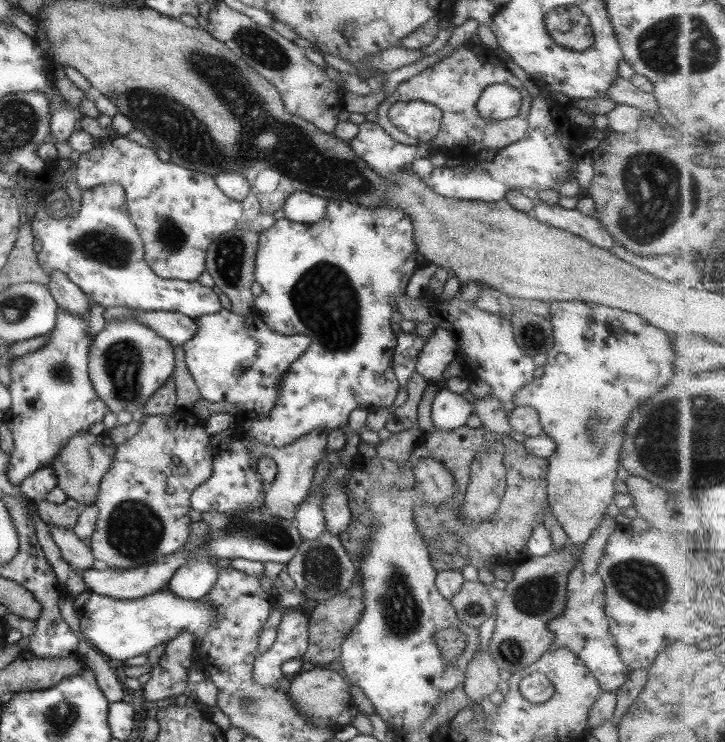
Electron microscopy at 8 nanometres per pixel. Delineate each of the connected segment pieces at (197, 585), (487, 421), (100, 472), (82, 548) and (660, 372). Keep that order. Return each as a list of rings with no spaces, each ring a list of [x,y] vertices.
[[[197,556],[173,572],[167,584],[173,594],[184,599],[201,599],[218,579],[215,558]]]
[[[491,395],[476,399],[472,411],[479,418],[480,424],[494,436],[511,435],[513,433],[508,423],[508,415],[503,410],[501,402]]]
[[[87,431],[74,434],[65,446],[54,456],[50,466],[57,479],[57,487],[65,494],[67,499],[74,500],[80,509],[93,505],[96,502],[101,477],[109,470],[111,456],[114,454],[116,444],[110,441],[108,433],[91,435]]]
[[[49,527],[51,541],[57,546],[63,561],[73,570],[85,571],[95,568],[95,559],[84,543],[72,531],[62,527]]]
[[[551,301],[549,302],[548,319],[552,324],[553,342],[551,348],[546,352],[546,361],[542,364],[543,374],[538,378],[531,379],[524,387],[519,388],[515,396],[512,398],[515,407],[529,406],[536,410],[538,414],[540,425],[543,432],[554,442],[553,452],[546,458],[548,462],[546,470],[546,502],[551,507],[553,517],[561,526],[561,529],[567,536],[565,544],[583,545],[591,534],[599,527],[601,519],[605,516],[605,509],[611,504],[611,499],[615,495],[613,483],[615,482],[615,470],[620,462],[620,453],[622,450],[624,426],[627,424],[627,418],[630,414],[647,398],[655,396],[663,386],[669,382],[671,374],[677,372],[672,362],[675,354],[671,348],[671,340],[663,334],[661,329],[657,330],[654,326],[649,326],[649,323],[636,314],[621,310],[615,307],[607,307],[599,305],[598,303],[578,301]]]

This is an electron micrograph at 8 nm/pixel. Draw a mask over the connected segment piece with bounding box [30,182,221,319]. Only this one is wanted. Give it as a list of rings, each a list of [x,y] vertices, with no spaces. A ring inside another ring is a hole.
[[[117,183],[99,184],[80,191],[79,208],[73,217],[52,218],[48,207],[52,205],[43,202],[37,205],[35,215],[30,222],[31,234],[40,244],[39,252],[36,252],[38,265],[46,273],[50,270],[62,272],[73,282],[73,285],[78,286],[90,302],[105,309],[111,306],[124,306],[146,311],[176,312],[192,319],[221,310],[218,296],[212,292],[212,288],[200,286],[196,280],[185,282],[162,279],[153,274],[149,265],[144,261],[144,242],[129,216],[123,189]]]

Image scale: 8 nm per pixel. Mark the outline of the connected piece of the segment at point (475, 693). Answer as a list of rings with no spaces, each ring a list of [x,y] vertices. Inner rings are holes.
[[[478,645],[478,650],[467,667],[465,680],[462,684],[462,689],[468,698],[479,704],[481,698],[493,694],[497,690],[497,682],[499,682],[498,670],[489,652],[480,651]]]

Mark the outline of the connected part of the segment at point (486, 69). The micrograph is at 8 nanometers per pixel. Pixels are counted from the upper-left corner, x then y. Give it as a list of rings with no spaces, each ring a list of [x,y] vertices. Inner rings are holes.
[[[455,50],[425,70],[419,72],[416,76],[401,82],[393,94],[376,108],[377,124],[397,143],[408,146],[417,146],[416,140],[410,138],[403,132],[399,132],[388,119],[388,110],[392,104],[401,101],[418,100],[429,104],[434,104],[441,112],[440,130],[427,142],[432,150],[444,152],[453,146],[471,146],[475,152],[480,150],[485,155],[494,154],[505,146],[517,142],[527,130],[527,113],[530,109],[531,98],[521,82],[514,78],[505,66],[493,66],[489,62],[477,62],[473,58],[473,52],[469,50]],[[491,84],[507,84],[513,86],[520,95],[520,110],[517,116],[505,120],[491,120],[490,118],[481,118],[476,111],[475,103],[485,89],[485,86]]]

